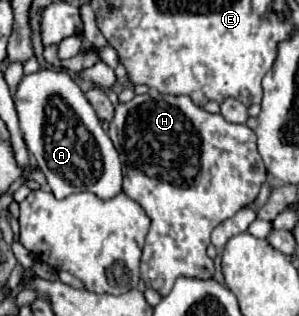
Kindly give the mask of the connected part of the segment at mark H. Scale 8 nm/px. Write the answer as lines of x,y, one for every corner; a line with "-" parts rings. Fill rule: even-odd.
157,91
137,95
129,103
119,103
107,133
123,161
123,191
137,201
151,219
141,257
141,279
145,285
165,297
179,277
211,279
213,261
205,253
211,231
239,209
251,205
267,179
263,159
257,153
255,133
247,125
235,125
221,115
203,111
189,97
161,95

